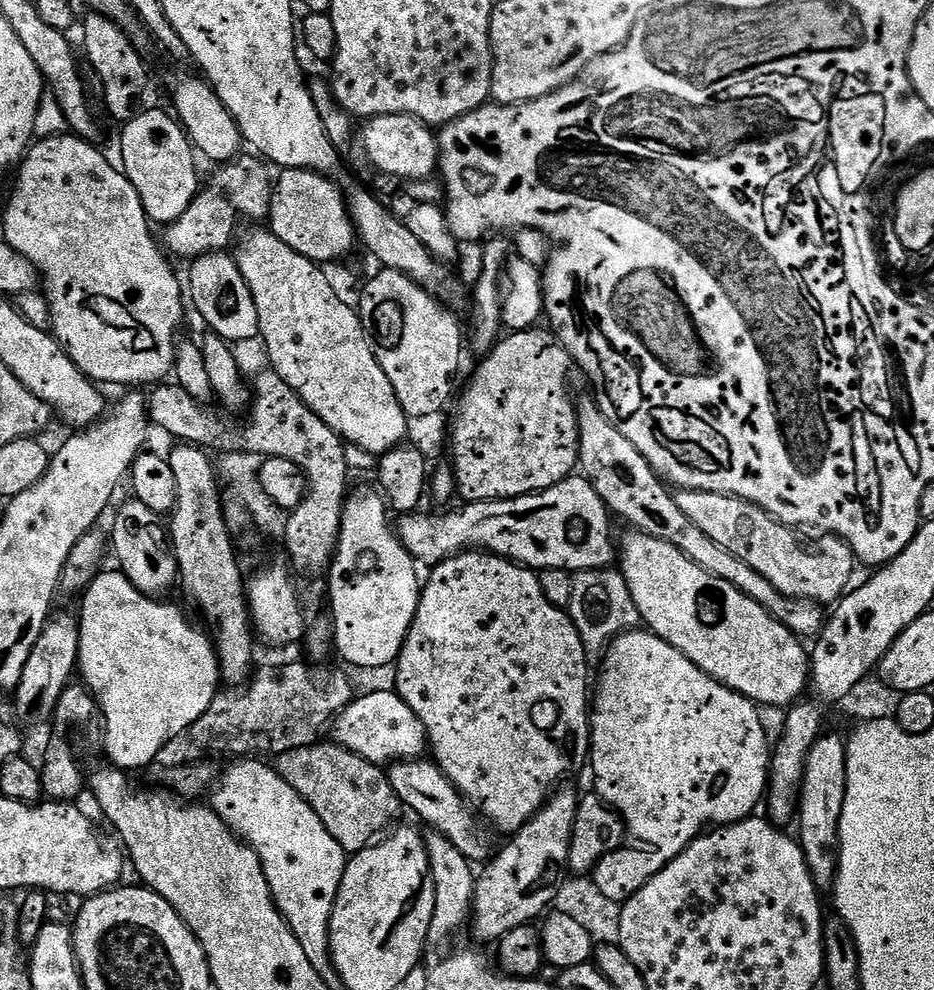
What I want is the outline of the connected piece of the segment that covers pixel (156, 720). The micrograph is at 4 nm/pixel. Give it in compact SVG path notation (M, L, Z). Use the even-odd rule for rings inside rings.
M113 570L113 572L97 571L96 575L88 581L83 589L82 597L84 601L80 604L78 619L80 622L80 654L78 657L78 672L82 677L92 697L96 700L96 707L99 715L104 716L104 748L108 751L108 756L113 765L121 770L128 768L144 768L171 740L176 740L180 735L187 733L210 710L210 702L214 702L217 692L222 688L222 677L220 674L220 659L216 656L216 645L212 643L211 635L203 627L195 628L190 621L184 617L184 612L180 608L175 608L172 604L163 604L165 601L160 598L143 596L136 587L124 577L123 572Z

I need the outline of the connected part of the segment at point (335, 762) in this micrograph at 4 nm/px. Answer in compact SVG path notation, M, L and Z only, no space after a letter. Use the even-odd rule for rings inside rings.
M317 742L306 748L295 748L292 752L281 752L275 757L274 767L283 780L288 780L290 786L294 786L298 794L302 794L314 814L322 818L322 826L330 830L334 842L338 842L338 846L342 846L345 853L355 854L369 847L377 839L376 832L385 831L383 828L402 812L402 805L396 797L394 786L390 786L387 771L381 765L372 764L335 742L324 743Z

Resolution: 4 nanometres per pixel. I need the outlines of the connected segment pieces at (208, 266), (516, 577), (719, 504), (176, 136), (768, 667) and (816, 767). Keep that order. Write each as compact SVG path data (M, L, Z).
M210 252L206 256L197 256L191 261L186 276L186 288L192 291L190 304L200 311L200 316L216 332L229 342L236 340L256 340L260 334L260 319L254 306L254 298L250 286L246 286L246 278L242 278L240 268L235 259L224 252Z
M465 550L458 556L442 560L431 569L426 576L418 602L416 616L408 631L408 637L400 655L396 657L395 692L414 710L422 722L428 735L428 748L431 759L450 778L461 796L469 802L480 800L479 811L484 811L483 819L493 824L500 832L515 834L522 825L532 819L544 807L550 793L561 783L563 776L572 776L580 767L585 767L590 756L590 680L588 684L588 651L582 646L582 638L572 625L572 617L563 608L556 608L546 602L546 594L542 594L540 577L533 569L517 564L503 556L493 556L483 550Z
M717 492L675 493L682 514L718 542L722 550L730 550L734 558L742 558L746 566L758 570L774 590L799 600L814 600L821 606L832 606L853 583L852 571L858 568L856 555L840 536L831 534L805 534L803 531L775 520L769 512L737 496L727 496Z
M141 111L139 116L123 125L119 163L134 190L138 190L149 221L156 226L167 226L186 214L201 191L200 176L196 173L198 156L179 119L168 117L164 112L148 111Z
M628 530L624 541L619 541L618 570L624 575L634 606L638 606L643 627L682 650L698 670L760 706L787 709L805 695L809 687L809 649L800 645L803 644L801 637L782 626L782 622L758 606L754 598L742 594L738 586L714 578L714 574L702 570L698 562L690 562L678 546L635 530Z
M821 735L809 750L806 758L804 780L801 782L798 823L798 843L804 850L804 857L817 889L831 889L836 878L836 867L840 857L840 815L842 802L846 802L846 762L848 749L843 739Z

